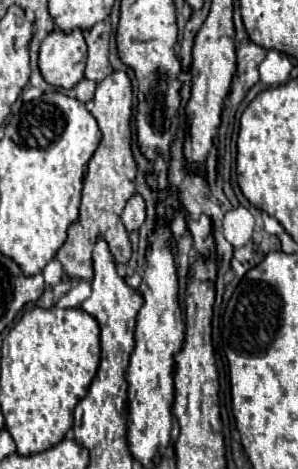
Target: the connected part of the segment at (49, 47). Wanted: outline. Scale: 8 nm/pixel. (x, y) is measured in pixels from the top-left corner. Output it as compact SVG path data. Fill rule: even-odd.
M53 30L41 42L39 70L43 80L55 88L69 90L79 80L83 80L85 60L87 60L87 46L81 30L75 30L71 34Z

